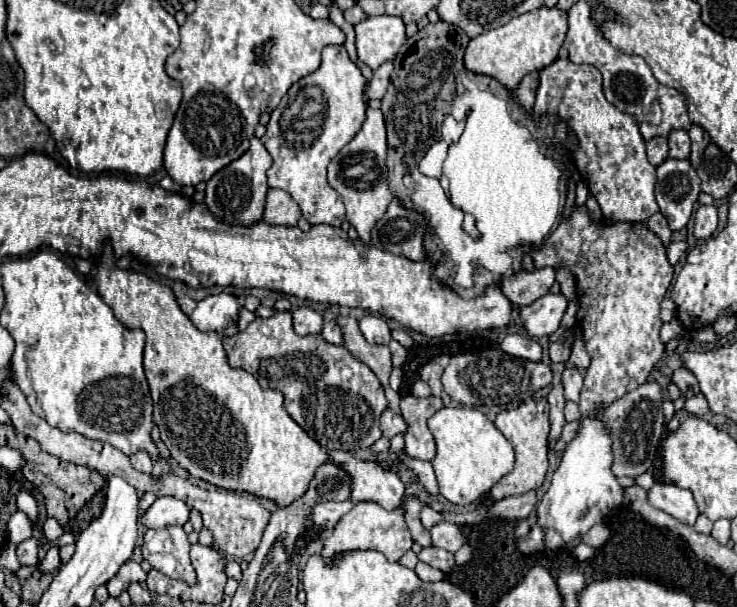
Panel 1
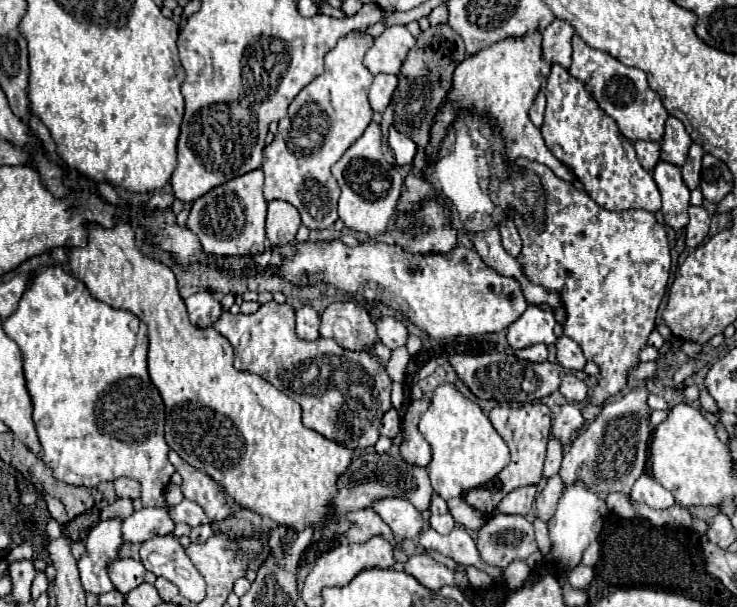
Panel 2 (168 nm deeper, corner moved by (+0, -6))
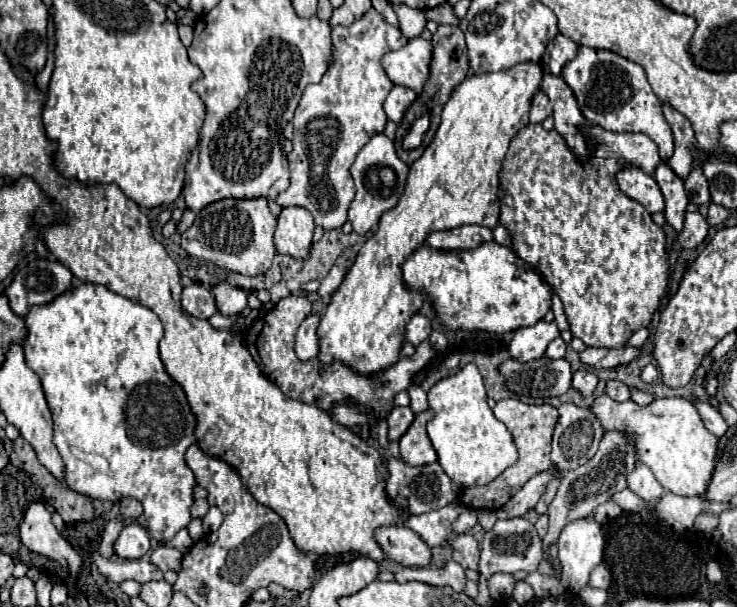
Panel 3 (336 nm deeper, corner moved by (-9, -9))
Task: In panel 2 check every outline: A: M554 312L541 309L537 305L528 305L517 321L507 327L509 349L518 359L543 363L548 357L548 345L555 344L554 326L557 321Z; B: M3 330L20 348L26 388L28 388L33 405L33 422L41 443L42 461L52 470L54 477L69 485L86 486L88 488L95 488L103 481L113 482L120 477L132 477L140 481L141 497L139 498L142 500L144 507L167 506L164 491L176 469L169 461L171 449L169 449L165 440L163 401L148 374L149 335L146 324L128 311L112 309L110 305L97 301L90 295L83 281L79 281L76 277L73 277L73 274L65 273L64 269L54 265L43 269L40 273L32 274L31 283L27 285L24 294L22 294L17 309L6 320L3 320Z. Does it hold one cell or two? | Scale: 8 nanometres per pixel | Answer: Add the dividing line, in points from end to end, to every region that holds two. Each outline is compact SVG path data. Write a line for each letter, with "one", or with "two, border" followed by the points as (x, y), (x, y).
A: two, border (547, 345), (540, 342), (510, 350)
B: one

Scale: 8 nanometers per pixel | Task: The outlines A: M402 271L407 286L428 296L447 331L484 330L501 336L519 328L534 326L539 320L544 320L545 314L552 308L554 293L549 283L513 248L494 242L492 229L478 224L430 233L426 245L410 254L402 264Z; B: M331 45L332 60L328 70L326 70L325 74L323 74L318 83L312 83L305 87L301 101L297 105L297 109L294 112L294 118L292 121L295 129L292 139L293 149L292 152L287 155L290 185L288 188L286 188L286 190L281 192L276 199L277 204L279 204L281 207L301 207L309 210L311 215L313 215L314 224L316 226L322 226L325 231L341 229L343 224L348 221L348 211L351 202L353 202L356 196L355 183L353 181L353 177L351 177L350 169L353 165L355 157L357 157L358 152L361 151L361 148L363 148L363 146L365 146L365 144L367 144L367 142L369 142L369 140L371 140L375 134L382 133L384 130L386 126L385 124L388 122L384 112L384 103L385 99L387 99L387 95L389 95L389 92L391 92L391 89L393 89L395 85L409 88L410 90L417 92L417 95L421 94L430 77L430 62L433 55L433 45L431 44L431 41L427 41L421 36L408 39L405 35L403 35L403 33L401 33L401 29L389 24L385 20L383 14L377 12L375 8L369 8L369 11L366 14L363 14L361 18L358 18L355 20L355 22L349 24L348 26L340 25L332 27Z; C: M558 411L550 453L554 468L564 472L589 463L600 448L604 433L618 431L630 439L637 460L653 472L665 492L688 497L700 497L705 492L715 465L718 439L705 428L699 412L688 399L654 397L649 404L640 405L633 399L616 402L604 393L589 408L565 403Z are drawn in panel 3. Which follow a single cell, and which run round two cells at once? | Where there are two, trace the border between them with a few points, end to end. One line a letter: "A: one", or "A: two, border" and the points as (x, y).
A: two, border (493, 241), (485, 241), (472, 249), (446, 250), (426, 245)
B: two, border (408, 39), (401, 47), (388, 51), (381, 59), (384, 72), (395, 84)
C: two, border (588, 408), (596, 420), (604, 432)

